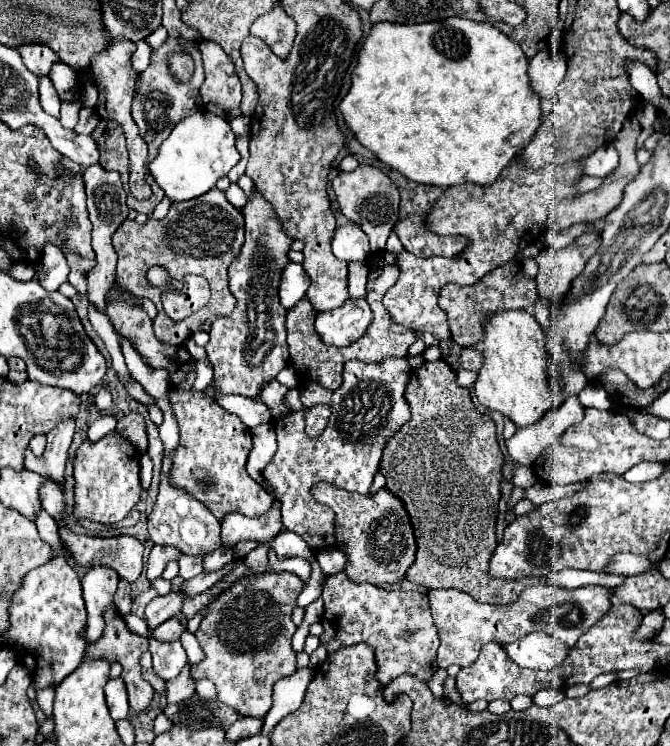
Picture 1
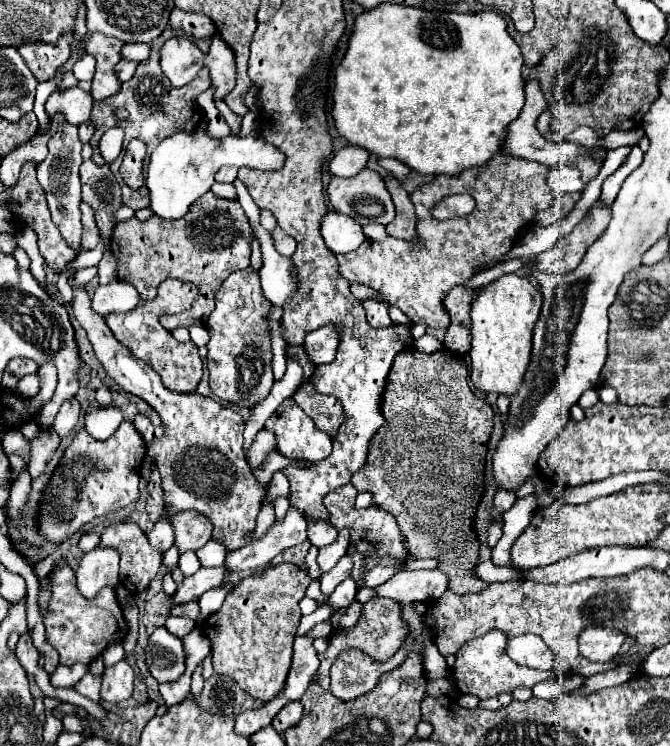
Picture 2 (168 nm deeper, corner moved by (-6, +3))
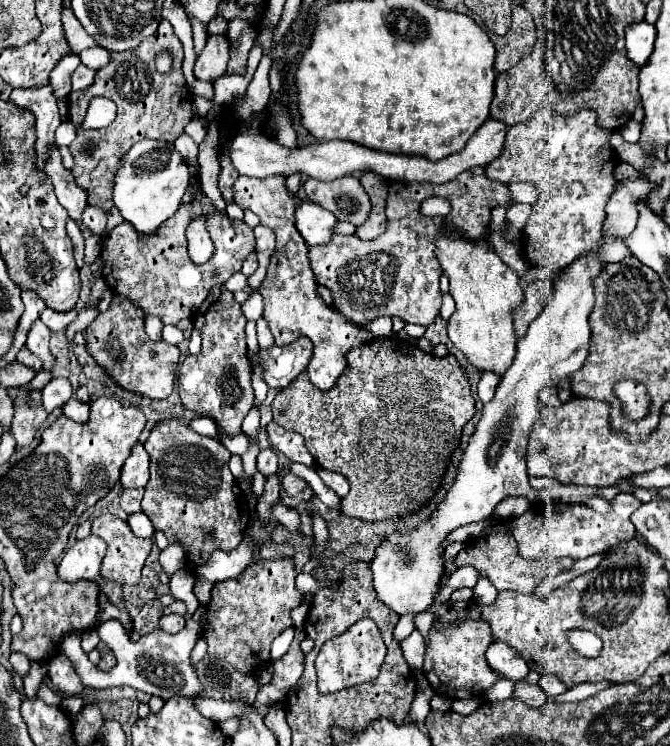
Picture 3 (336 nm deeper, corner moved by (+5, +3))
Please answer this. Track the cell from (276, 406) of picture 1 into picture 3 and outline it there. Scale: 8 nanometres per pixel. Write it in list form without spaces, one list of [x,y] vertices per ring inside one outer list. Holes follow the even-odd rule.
[[[271,422],[267,426],[267,434],[269,434],[269,442],[275,450],[283,452],[287,458],[291,458],[293,462],[299,462],[299,464],[305,464],[309,468],[315,466],[315,460],[313,456],[309,454],[309,450],[305,448],[305,440],[301,434],[297,432],[287,432],[285,428],[281,428],[279,424]]]

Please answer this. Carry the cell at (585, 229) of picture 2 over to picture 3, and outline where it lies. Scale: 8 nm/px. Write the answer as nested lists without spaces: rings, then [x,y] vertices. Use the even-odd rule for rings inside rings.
[[[539,108],[529,120],[507,128],[501,156],[485,166],[485,174],[497,182],[529,182],[539,190],[533,214],[523,230],[523,252],[531,266],[565,268],[601,242],[605,206],[617,180],[613,176],[619,156],[609,144],[609,130],[597,124],[593,110],[561,116],[551,108]]]

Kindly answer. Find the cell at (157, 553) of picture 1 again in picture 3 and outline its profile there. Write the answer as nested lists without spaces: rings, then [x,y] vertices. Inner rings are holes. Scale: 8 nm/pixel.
[[[137,512],[137,514],[129,514],[127,520],[129,528],[133,530],[135,536],[141,536],[141,538],[151,538],[155,532],[153,532],[153,524],[149,524],[149,518],[143,514],[143,512]]]

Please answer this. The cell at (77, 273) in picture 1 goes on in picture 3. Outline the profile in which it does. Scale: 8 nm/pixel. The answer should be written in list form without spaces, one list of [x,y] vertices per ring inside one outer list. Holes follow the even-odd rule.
[[[51,84],[41,86],[41,88],[27,88],[27,90],[13,90],[11,100],[17,106],[25,106],[33,110],[37,118],[37,168],[43,170],[45,158],[47,158],[47,146],[55,140],[55,130],[61,124],[59,120],[59,110],[57,110],[57,100],[53,96]]]

